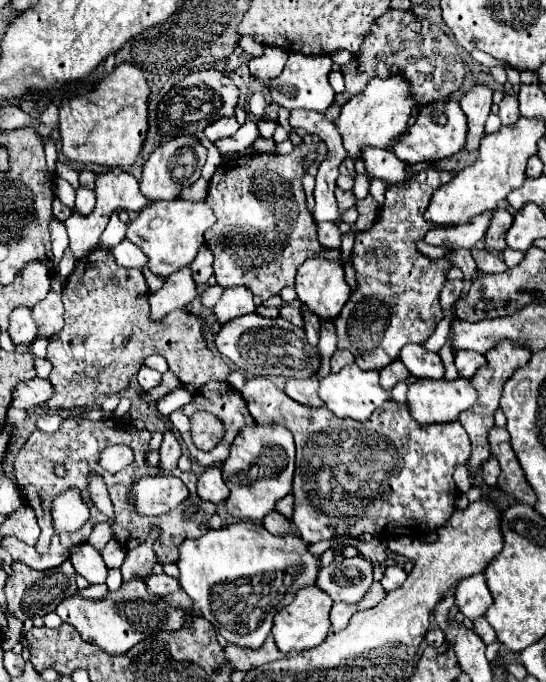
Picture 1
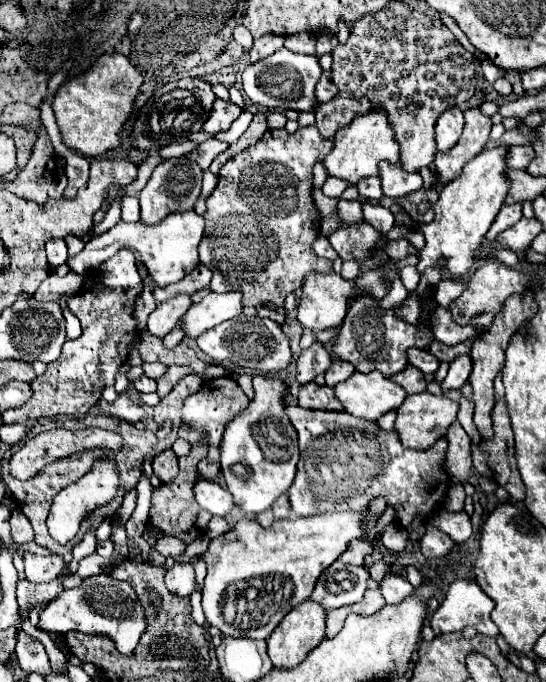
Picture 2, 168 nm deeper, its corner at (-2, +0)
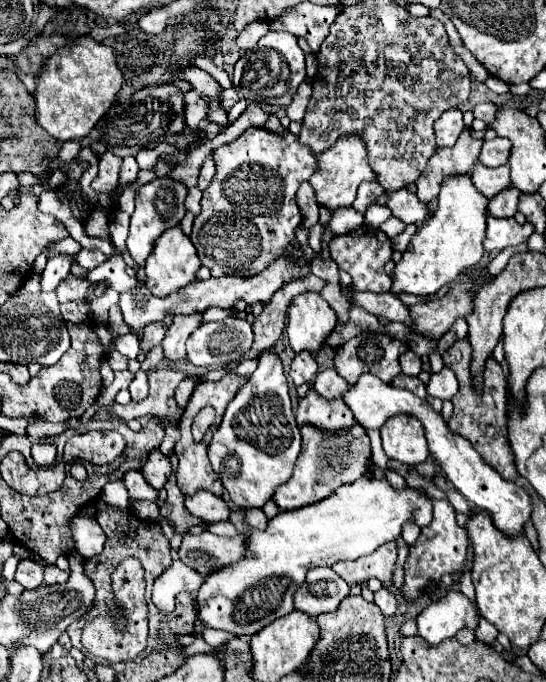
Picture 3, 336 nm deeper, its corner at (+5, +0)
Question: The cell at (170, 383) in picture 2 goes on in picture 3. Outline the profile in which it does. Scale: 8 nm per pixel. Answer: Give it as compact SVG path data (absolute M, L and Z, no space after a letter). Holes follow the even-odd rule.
M165 368L165 370L151 370L149 372L149 396L141 402L133 402L127 406L115 404L113 412L129 422L137 418L149 418L149 416L177 416L179 410L173 398L173 392L181 380L185 380L187 374L181 370Z

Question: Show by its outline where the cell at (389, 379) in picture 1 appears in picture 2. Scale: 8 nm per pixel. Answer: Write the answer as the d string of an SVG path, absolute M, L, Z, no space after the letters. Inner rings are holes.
M406 366L402 372L394 374L390 380L394 380L396 384L400 384L408 394L418 394L418 392L426 392L426 380L424 374L414 368L414 366Z

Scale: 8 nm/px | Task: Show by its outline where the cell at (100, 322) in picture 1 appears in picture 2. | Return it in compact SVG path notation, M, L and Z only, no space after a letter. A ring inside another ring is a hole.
M92 280L88 286L70 298L68 308L82 322L82 334L74 340L66 340L62 356L48 364L48 370L42 376L36 376L30 384L32 400L22 404L20 408L10 408L2 412L4 424L38 420L38 418L60 418L72 416L82 418L92 406L96 406L102 390L114 384L114 376L118 368L128 360L128 352L138 346L144 362L162 362L166 366L190 366L196 374L202 374L208 364L204 364L194 350L190 350L184 342L174 350L166 350L162 338L152 336L150 332L140 332L134 320L134 302L126 298L124 290L104 288L100 282Z

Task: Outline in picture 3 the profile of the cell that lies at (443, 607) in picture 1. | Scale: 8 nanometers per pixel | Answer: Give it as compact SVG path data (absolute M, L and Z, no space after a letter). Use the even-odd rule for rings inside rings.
M381 588L375 592L375 604L381 608L383 616L393 616L399 608L399 600L391 588Z

